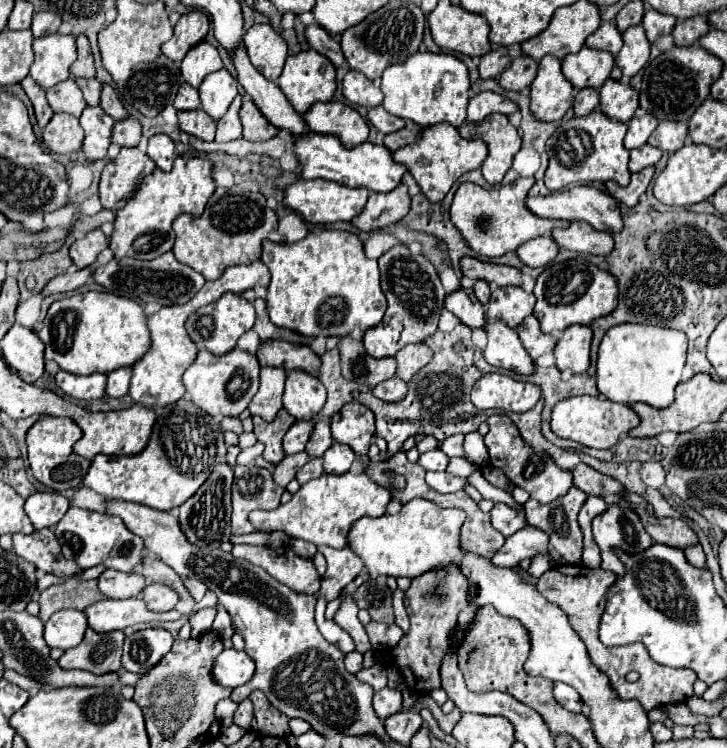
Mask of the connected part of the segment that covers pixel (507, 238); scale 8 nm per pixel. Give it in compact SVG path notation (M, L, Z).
M517 178L507 186L485 190L473 182L463 182L451 204L451 222L457 226L461 236L469 246L483 256L503 256L511 250L517 250L523 242L539 236L551 234L555 228L567 228L569 222L563 220L545 220L535 216L527 208L527 192L535 184L535 178Z

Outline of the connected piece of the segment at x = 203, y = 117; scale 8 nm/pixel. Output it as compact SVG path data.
M201 108L197 110L185 110L185 112L179 112L179 128L187 134L193 134L201 140L213 140L215 138L215 126L217 122L207 116L207 112L203 112Z

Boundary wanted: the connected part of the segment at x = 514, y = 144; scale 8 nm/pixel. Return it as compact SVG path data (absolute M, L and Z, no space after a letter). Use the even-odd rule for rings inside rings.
M503 114L487 116L481 124L467 122L458 129L465 139L481 138L489 146L489 156L481 166L481 172L489 184L499 184L505 172L511 168L513 156L521 148L521 136Z

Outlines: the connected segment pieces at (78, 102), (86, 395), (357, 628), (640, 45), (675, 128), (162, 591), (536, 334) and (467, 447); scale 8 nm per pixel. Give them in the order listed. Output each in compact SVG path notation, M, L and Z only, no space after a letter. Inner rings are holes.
M73 78L49 88L47 100L49 100L49 106L53 108L53 112L65 112L71 116L81 116L81 112L87 106L87 102Z
M63 370L57 372L55 384L71 398L75 400L95 400L105 394L105 380L103 374L91 374L91 376L75 376L67 374Z
M345 589L340 593L340 598L342 603L333 620L343 628L343 630L347 630L347 632L351 634L357 650L359 650L361 654L365 654L365 652L371 650L371 642L367 640L367 634L365 634L365 630L363 630L363 624L361 624L359 618L357 618L359 606L355 604L353 596Z
M631 26L623 32L623 48L617 54L615 62L623 72L621 82L629 82L649 60L651 44L645 36L643 26Z
M675 120L661 122L649 136L649 144L661 148L663 152L677 152L679 148L683 148L685 140L687 140L687 124Z
M149 584L143 588L143 602L147 606L147 610L151 612L167 612L173 610L177 604L177 596L171 588L167 588L165 584Z
M527 316L523 320L523 324L519 324L519 338L523 342L523 348L527 350L527 354L537 360L539 356L547 354L547 352L553 352L555 344L557 344L557 338L553 334L543 334L539 330L539 322L535 316Z
M469 432L465 434L463 438L463 450L467 454L469 460L473 460L475 464L483 466L485 460L489 460L489 454L487 454L487 448L483 444L483 436L479 432Z

